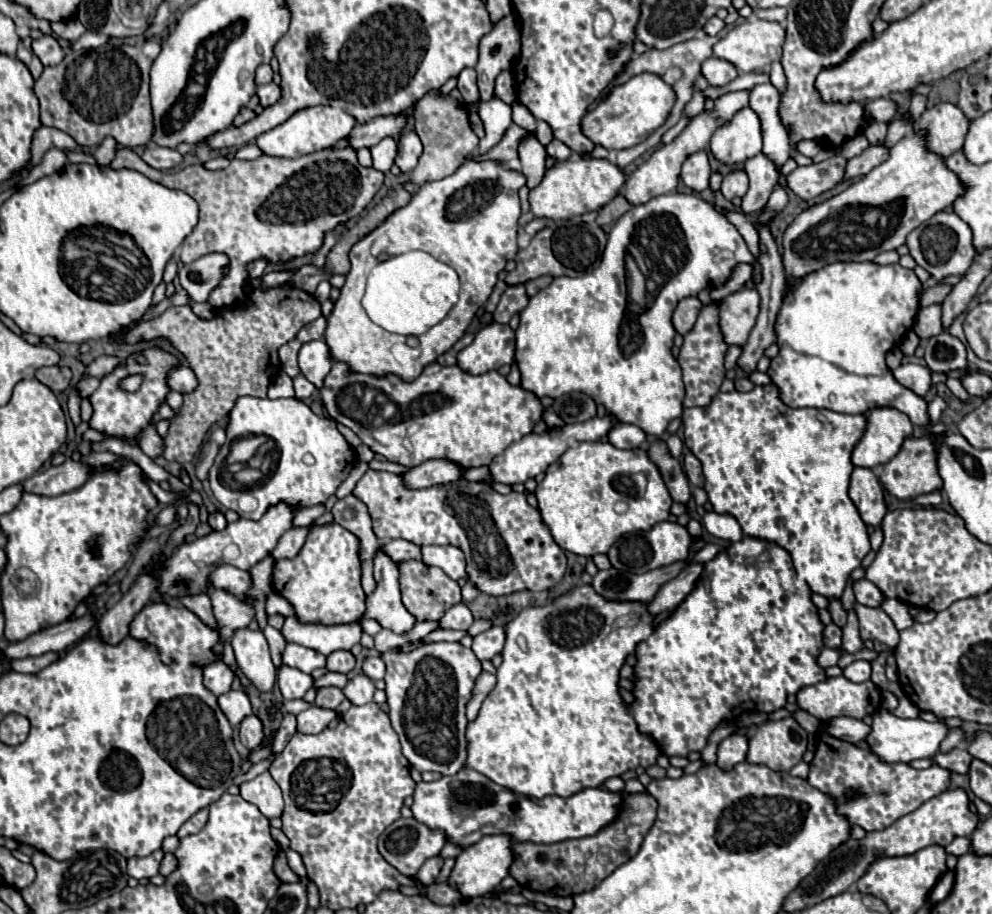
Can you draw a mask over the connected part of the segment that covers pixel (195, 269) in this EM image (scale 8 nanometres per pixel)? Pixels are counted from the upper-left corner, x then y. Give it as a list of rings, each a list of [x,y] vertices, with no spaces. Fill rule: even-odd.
[[[210,253],[194,263],[186,265],[178,277],[182,289],[196,301],[206,303],[210,293],[222,283],[226,277],[226,269],[230,267],[230,259],[224,253]]]

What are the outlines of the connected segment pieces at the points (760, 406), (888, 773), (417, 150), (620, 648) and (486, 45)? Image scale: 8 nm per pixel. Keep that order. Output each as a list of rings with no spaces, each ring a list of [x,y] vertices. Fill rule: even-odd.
[[[762,385],[762,387],[754,387],[752,391],[748,393],[740,393],[740,391],[732,391],[732,393],[718,393],[712,403],[704,409],[704,407],[692,407],[692,409],[684,409],[684,415],[682,415],[682,425],[684,425],[684,443],[686,447],[702,461],[702,467],[704,467],[704,491],[708,493],[708,499],[714,507],[716,513],[720,515],[732,515],[744,535],[748,537],[756,537],[756,539],[768,539],[780,547],[784,547],[790,555],[792,555],[792,561],[796,565],[796,573],[798,577],[802,577],[808,587],[818,593],[818,595],[824,595],[824,597],[840,597],[844,587],[846,587],[846,581],[848,581],[848,575],[860,567],[862,559],[868,555],[870,551],[870,541],[868,541],[868,531],[866,531],[866,525],[856,509],[856,505],[852,503],[852,499],[848,497],[848,485],[850,485],[850,473],[854,469],[852,461],[850,461],[850,453],[854,449],[854,443],[858,443],[858,439],[862,437],[862,431],[866,427],[866,417],[864,415],[844,415],[844,413],[834,413],[834,411],[826,411],[826,409],[792,409],[788,405],[784,405],[784,401],[780,399],[780,391],[776,385]]]
[[[820,731],[818,749],[810,763],[808,783],[828,795],[834,795],[834,799],[838,799],[838,811],[842,811],[852,825],[860,825],[864,831],[880,831],[896,823],[900,817],[916,811],[924,801],[946,791],[950,771],[938,767],[936,763],[922,771],[910,767],[908,763],[882,763],[870,753],[870,749],[856,747]],[[846,789],[856,789],[858,797],[854,801],[846,801]]]
[[[414,131],[402,133],[398,139],[398,155],[396,155],[396,165],[400,167],[400,171],[410,173],[416,167],[420,153],[422,153],[422,143],[418,135]]]
[[[578,585],[572,591],[556,597],[552,603],[544,605],[544,607],[526,607],[522,609],[504,629],[506,629],[506,645],[502,651],[504,663],[498,667],[498,683],[494,687],[494,691],[486,697],[486,703],[482,705],[482,711],[478,715],[478,719],[474,723],[468,723],[466,729],[466,737],[470,739],[470,751],[468,751],[468,761],[466,765],[476,769],[478,773],[486,775],[488,779],[492,779],[494,783],[526,795],[526,797],[534,797],[534,799],[542,799],[548,795],[560,795],[560,797],[570,797],[586,787],[600,787],[608,777],[616,777],[622,775],[628,769],[636,769],[636,767],[650,767],[656,765],[658,757],[662,755],[660,745],[646,733],[640,733],[634,717],[628,711],[628,705],[624,703],[624,699],[620,697],[620,669],[626,663],[626,657],[630,653],[634,653],[636,645],[644,639],[648,639],[656,625],[654,625],[656,615],[652,615],[648,611],[648,603],[638,603],[638,601],[612,601],[606,599],[602,595],[598,595],[594,591],[592,585]]]
[[[508,15],[502,21],[498,21],[488,35],[482,37],[480,59],[476,63],[480,101],[478,103],[462,101],[462,105],[468,109],[468,113],[476,113],[478,105],[482,101],[488,101],[494,95],[496,75],[504,69],[510,69],[512,61],[518,57],[520,41],[516,41],[516,35],[518,35],[518,27],[514,23],[514,15]]]

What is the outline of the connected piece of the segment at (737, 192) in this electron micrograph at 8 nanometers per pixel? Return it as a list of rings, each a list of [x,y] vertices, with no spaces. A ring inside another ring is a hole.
[[[742,169],[730,171],[724,181],[722,181],[722,195],[726,199],[734,199],[734,197],[744,197],[744,193],[748,191],[748,175]]]

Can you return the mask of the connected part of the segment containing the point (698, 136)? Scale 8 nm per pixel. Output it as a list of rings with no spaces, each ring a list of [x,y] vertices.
[[[748,91],[726,93],[726,95],[722,95],[720,99],[716,99],[712,113],[702,111],[700,115],[696,115],[696,117],[690,121],[690,125],[688,125],[670,145],[662,145],[660,149],[656,149],[656,151],[652,153],[652,157],[650,157],[646,163],[642,163],[642,165],[628,177],[626,189],[622,191],[622,197],[624,197],[630,205],[644,205],[644,203],[648,203],[650,199],[654,199],[654,197],[658,197],[658,195],[662,195],[662,193],[672,193],[672,191],[676,191],[678,181],[680,181],[680,167],[682,167],[682,163],[686,161],[686,157],[692,155],[692,153],[696,153],[696,151],[706,149],[708,143],[710,143],[712,133],[714,133],[722,123],[726,123],[736,111],[740,111],[740,109],[746,107],[746,105],[748,105]]]

